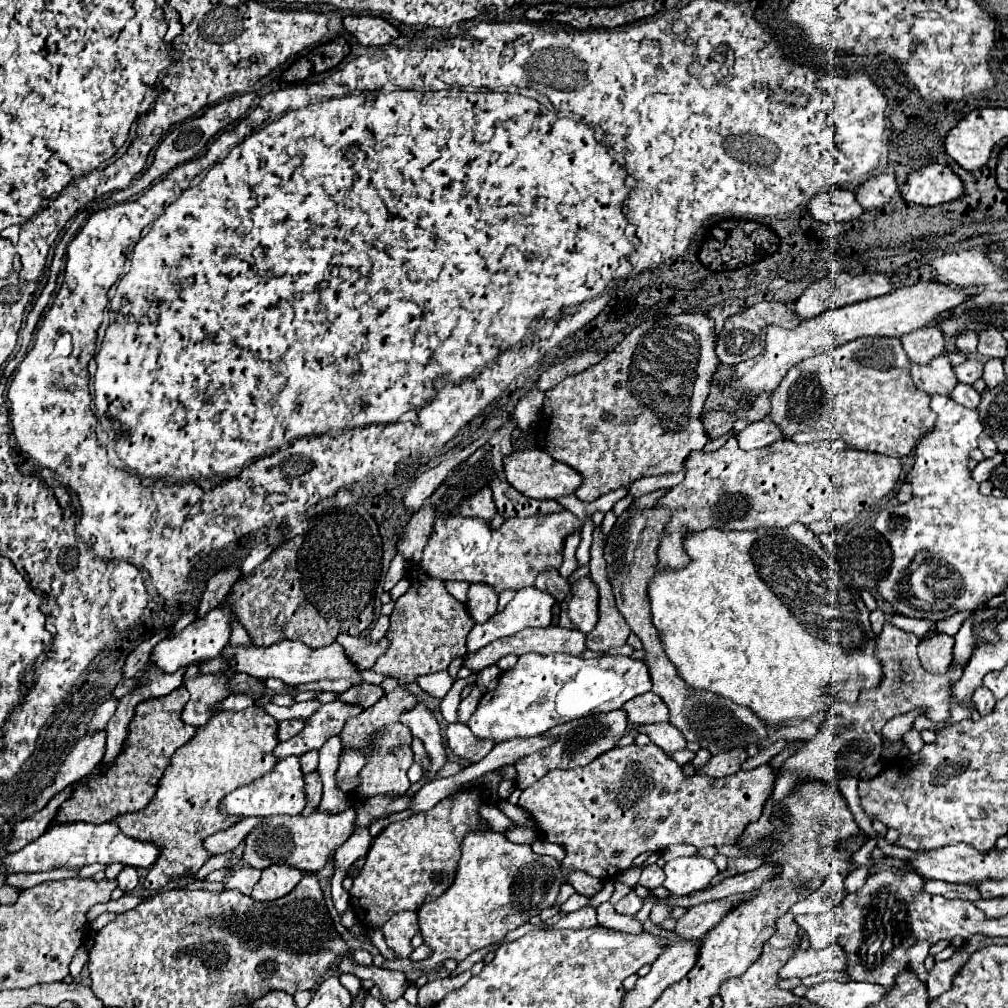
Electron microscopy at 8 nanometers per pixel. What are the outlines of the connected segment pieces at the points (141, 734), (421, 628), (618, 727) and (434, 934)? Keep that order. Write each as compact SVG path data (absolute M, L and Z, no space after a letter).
M175 689L173 693L157 699L147 699L137 705L135 717L129 725L127 745L123 745L123 753L119 761L111 765L111 769L101 771L99 765L87 777L87 785L75 789L67 803L63 803L61 811L55 817L55 823L73 823L73 821L87 821L87 823L107 823L123 813L135 813L145 809L157 793L159 779L163 777L165 769L173 753L191 741L197 733L197 727L183 723L181 711L187 703L187 689Z
M411 565L407 571L411 587L401 595L391 613L391 625L387 639L391 647L377 659L375 673L391 675L399 681L415 681L419 675L437 673L449 667L455 657L467 655L467 635L475 621L471 619L465 603L457 601L443 585L443 581L427 577L419 565Z
M623 709L617 711L609 711L609 713L599 713L599 715L589 715L571 723L563 723L563 725L555 725L553 729L549 729L545 735L555 739L555 743L551 743L549 747L531 753L527 757L521 757L515 763L515 769L519 773L517 779L517 787L525 789L529 785L533 785L535 781L539 781L543 775L547 775L553 769L573 769L573 767L583 767L587 763L591 763L595 757L607 753L609 749L613 749L619 739L625 735L629 727L627 721L627 713L623 713Z
M487 831L487 833L471 833L463 839L463 855L459 859L459 875L455 877L451 891L443 893L439 901L427 901L423 909L419 909L419 931L423 935L423 945L431 949L429 957L423 961L409 961L409 959L395 959L387 961L383 967L399 969L399 971L433 971L441 969L447 959L455 959L457 963L463 961L467 955L481 947L489 947L505 939L505 935L525 923L531 917L539 915L541 909L547 909L555 903L559 889L561 889L561 865L547 855L537 855L529 845L511 843L505 835Z

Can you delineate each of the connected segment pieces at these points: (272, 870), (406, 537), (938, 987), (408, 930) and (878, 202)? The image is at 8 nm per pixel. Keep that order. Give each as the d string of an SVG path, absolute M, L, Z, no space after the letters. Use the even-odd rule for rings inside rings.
M273 865L267 867L259 879L259 883L253 887L251 897L257 901L275 901L285 897L295 889L295 885L303 879L303 871L289 867L289 865Z
M425 505L421 507L417 513L413 513L413 517L409 519L409 525L405 527L405 533L401 535L399 543L397 543L397 551L411 563L419 563L423 549L429 541L429 535L433 531L435 525L435 511Z
M975 933L973 937L967 937L963 947L959 947L951 959L947 961L939 961L935 963L935 967L929 971L927 975L927 989L929 989L929 999L935 999L939 997L939 993L945 993L951 985L951 977L965 965L965 961L969 961L969 957L983 949L985 945L981 941L985 941L989 937L981 935L981 933Z
M397 913L395 917L389 919L389 923L381 928L384 939L399 955L399 957L409 957L413 951L411 939L417 933L417 915L415 913Z
M877 175L863 183L861 187L857 187L857 197L865 209L879 209L887 205L897 191L899 185L893 175Z

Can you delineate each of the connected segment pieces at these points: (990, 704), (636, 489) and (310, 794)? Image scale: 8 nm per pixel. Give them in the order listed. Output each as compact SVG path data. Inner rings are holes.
M979 687L975 697L973 697L973 701L975 701L975 707L977 707L977 711L981 715L991 713L993 707L995 707L995 697L991 697L991 691L987 687Z
M685 467L679 473L667 473L667 475L659 475L659 477L643 477L639 481L635 481L635 485L629 487L629 495L631 497L643 497L647 493L653 493L657 489L665 489L665 487L673 487L677 483L681 483L685 477Z
M317 771L305 777L307 805L305 805L305 809L303 809L303 813L301 813L301 815L309 817L311 813L315 813L315 811L319 809L319 803L321 803L321 789L323 789L323 785L321 785L321 777L319 777L319 773L317 773Z

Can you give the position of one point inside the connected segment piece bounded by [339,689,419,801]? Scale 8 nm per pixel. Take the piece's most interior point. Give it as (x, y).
(386, 743)

